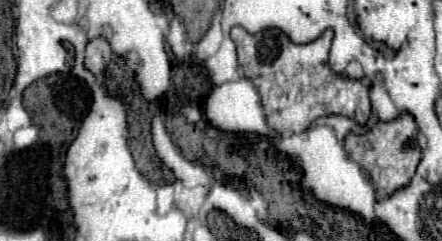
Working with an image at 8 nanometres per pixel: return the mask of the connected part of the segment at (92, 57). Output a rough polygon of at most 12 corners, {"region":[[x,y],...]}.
{"region":[[93,37],[87,43],[85,65],[101,75],[111,59],[107,39]]}

